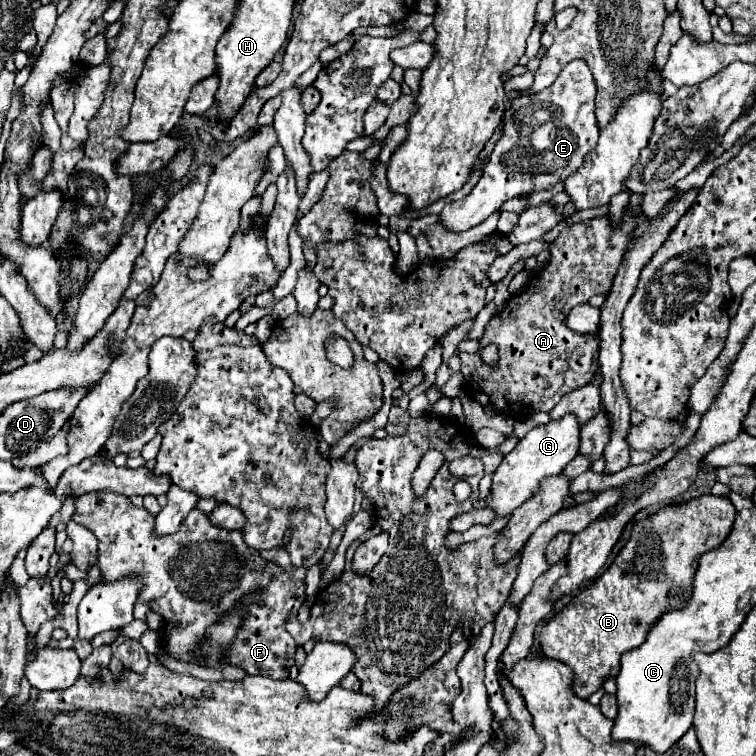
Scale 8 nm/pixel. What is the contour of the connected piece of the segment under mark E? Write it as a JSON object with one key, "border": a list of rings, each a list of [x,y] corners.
{"border":[[[572,60],[552,86],[538,94],[524,94],[510,100],[510,108],[504,112],[502,120],[502,138],[496,142],[478,184],[460,202],[444,206],[440,214],[442,224],[452,232],[468,230],[498,212],[506,200],[548,190],[576,172],[584,156],[594,152],[598,144],[600,130],[594,116],[594,98],[596,84],[590,68],[584,60]]]}

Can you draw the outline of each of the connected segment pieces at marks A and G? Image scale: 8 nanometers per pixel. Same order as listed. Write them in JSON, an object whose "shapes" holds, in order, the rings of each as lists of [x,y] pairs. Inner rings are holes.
{"shapes":[[[[624,214],[620,228],[612,228],[608,216],[604,216],[574,224],[556,238],[556,248],[550,248],[552,258],[548,266],[534,276],[524,292],[512,296],[502,312],[486,326],[480,346],[496,344],[498,362],[482,362],[480,352],[460,354],[468,394],[474,400],[490,404],[498,414],[524,418],[540,410],[550,412],[564,394],[592,380],[600,342],[596,334],[568,332],[562,320],[576,304],[584,304],[590,296],[610,290],[634,228],[636,222],[628,214]],[[574,266],[578,266],[578,270]]],[[[564,414],[558,420],[552,420],[544,426],[532,428],[518,446],[504,456],[502,464],[498,466],[494,480],[492,480],[492,502],[490,508],[498,512],[498,516],[508,516],[516,510],[522,502],[534,496],[540,488],[540,482],[548,476],[558,476],[564,466],[578,456],[580,448],[580,422],[574,414]]]]}

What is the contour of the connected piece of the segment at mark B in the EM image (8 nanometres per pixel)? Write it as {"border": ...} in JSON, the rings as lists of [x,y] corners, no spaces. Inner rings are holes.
{"border":[[[706,494],[700,498],[692,498],[690,502],[670,504],[660,508],[656,514],[650,514],[648,518],[632,526],[630,540],[618,552],[610,568],[602,576],[598,576],[588,588],[578,592],[572,598],[572,602],[542,628],[540,646],[544,656],[558,658],[560,662],[572,668],[574,692],[580,698],[588,698],[598,688],[602,688],[602,684],[608,678],[616,678],[620,656],[644,644],[648,628],[652,628],[666,612],[672,612],[688,604],[692,596],[692,580],[698,570],[700,556],[712,548],[718,548],[728,538],[734,520],[736,520],[736,508],[732,506],[732,502],[726,496],[714,496],[714,494]]]}

